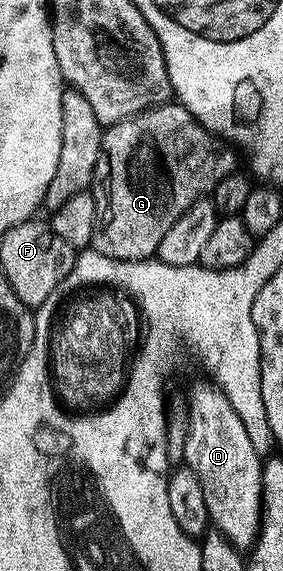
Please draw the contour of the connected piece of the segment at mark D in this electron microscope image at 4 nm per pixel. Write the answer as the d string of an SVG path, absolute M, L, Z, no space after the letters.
M204 380L198 381L188 396L188 437L184 440L183 463L192 468L198 482L202 482L202 498L206 498L209 521L233 546L248 550L260 532L262 456L254 442L250 442L250 434L246 434L238 410L230 406L230 398L215 384Z

